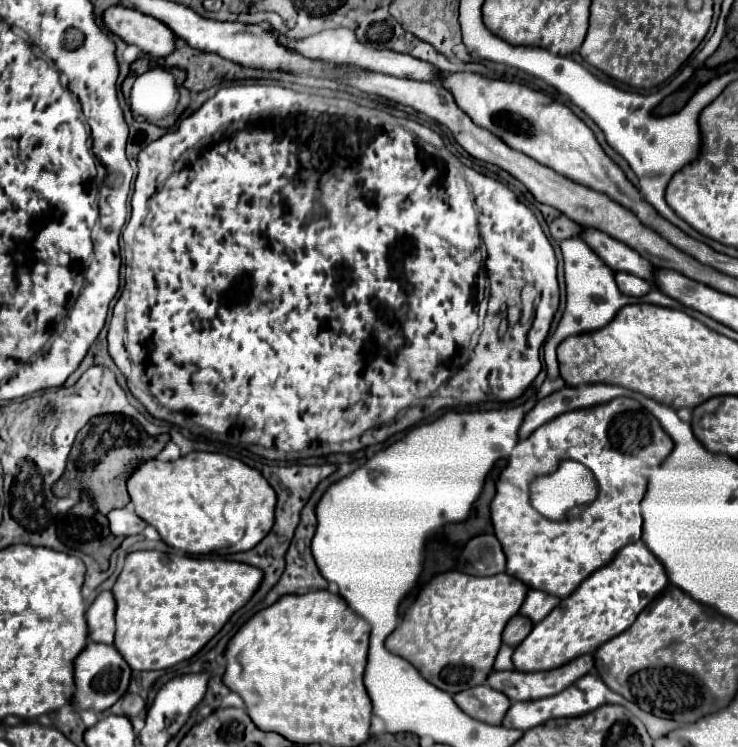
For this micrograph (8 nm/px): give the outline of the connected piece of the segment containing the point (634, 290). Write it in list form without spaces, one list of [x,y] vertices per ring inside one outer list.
[[[617,272],[615,280],[617,280],[617,286],[621,288],[621,292],[625,292],[627,296],[635,296],[635,298],[645,296],[653,288],[653,284],[649,284],[647,280],[627,274],[627,272]]]

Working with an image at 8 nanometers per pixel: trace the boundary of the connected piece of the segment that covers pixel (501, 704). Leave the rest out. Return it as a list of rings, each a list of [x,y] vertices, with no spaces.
[[[487,684],[477,688],[467,688],[465,692],[455,694],[453,700],[471,718],[477,718],[493,726],[499,726],[503,722],[507,708],[511,706],[511,700],[505,694],[501,694],[495,688],[489,688]]]

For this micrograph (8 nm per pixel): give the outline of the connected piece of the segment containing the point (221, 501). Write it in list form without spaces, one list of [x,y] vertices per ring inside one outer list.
[[[191,452],[175,462],[147,460],[127,480],[127,490],[133,502],[133,510],[147,524],[157,528],[163,542],[177,548],[183,554],[213,554],[227,548],[227,554],[237,554],[257,546],[273,528],[277,494],[259,470],[243,464],[237,458],[213,452]]]

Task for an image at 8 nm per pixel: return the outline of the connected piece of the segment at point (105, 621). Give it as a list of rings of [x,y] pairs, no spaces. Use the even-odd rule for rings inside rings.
[[[101,592],[87,610],[89,638],[101,644],[113,644],[115,636],[115,598],[113,592]]]

